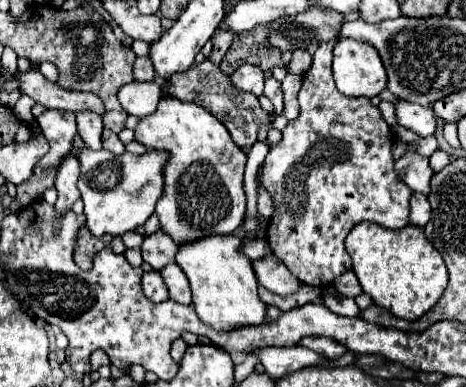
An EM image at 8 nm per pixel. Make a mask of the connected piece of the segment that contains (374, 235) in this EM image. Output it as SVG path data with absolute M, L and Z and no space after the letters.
M361 222L349 232L345 248L353 260L353 272L357 274L363 292L397 318L409 322L419 320L437 304L447 288L447 266L419 226L387 230L373 222Z

